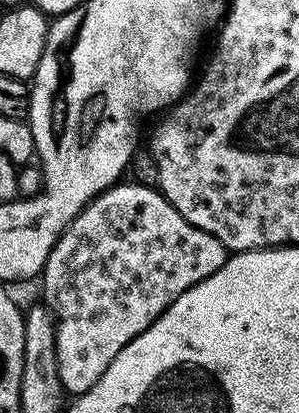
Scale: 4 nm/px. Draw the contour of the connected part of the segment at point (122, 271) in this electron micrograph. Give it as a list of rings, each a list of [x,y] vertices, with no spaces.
[[[116,183],[99,196],[94,197],[86,207],[74,217],[67,225],[67,230],[59,236],[53,251],[49,251],[49,259],[45,263],[41,274],[43,281],[43,297],[47,309],[51,312],[51,318],[55,321],[55,350],[57,351],[57,375],[61,375],[63,392],[67,395],[78,395],[89,391],[101,375],[105,375],[105,367],[117,359],[119,352],[125,348],[133,338],[141,335],[151,326],[154,321],[164,312],[175,300],[181,296],[189,287],[193,287],[198,281],[204,281],[209,275],[213,275],[227,262],[229,250],[213,235],[193,227],[169,199],[165,199],[158,188],[147,185],[123,185]]]

